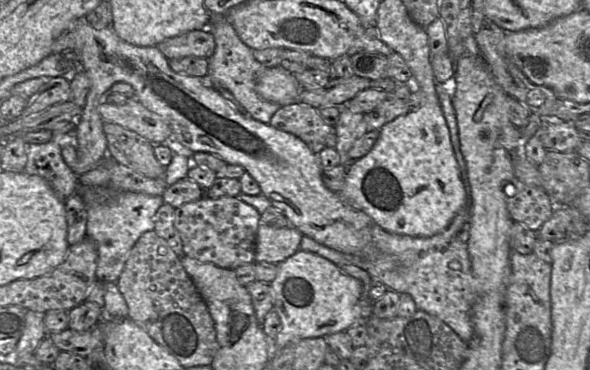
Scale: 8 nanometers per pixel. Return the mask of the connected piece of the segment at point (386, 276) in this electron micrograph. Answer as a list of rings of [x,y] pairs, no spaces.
[[[469,198],[447,228],[430,237],[394,234],[373,224],[372,244],[364,250],[364,257],[334,250],[306,235],[301,239],[300,249],[316,253],[338,267],[356,265],[388,289],[398,294],[409,294],[417,309],[437,317],[469,343],[474,337],[471,312],[479,298],[479,283],[472,274],[467,242],[460,238],[460,231],[467,229],[468,232],[471,208],[472,198]]]

